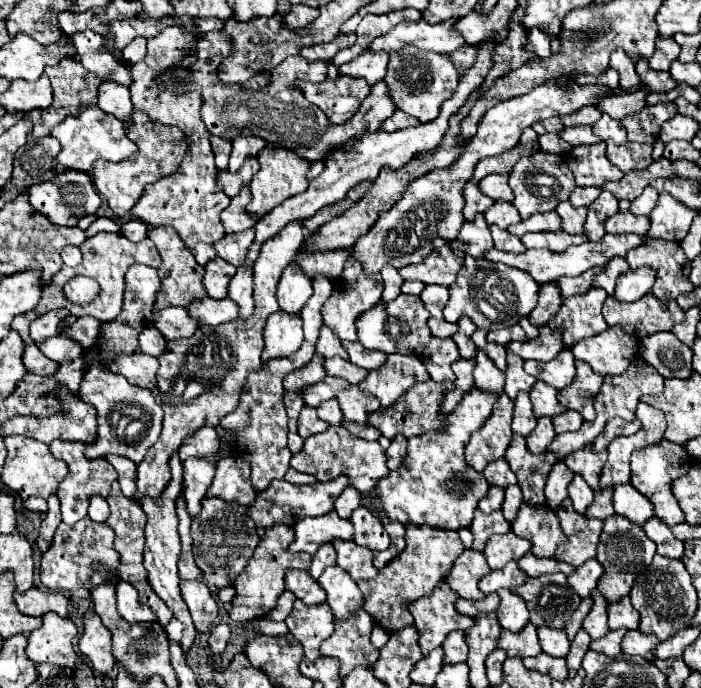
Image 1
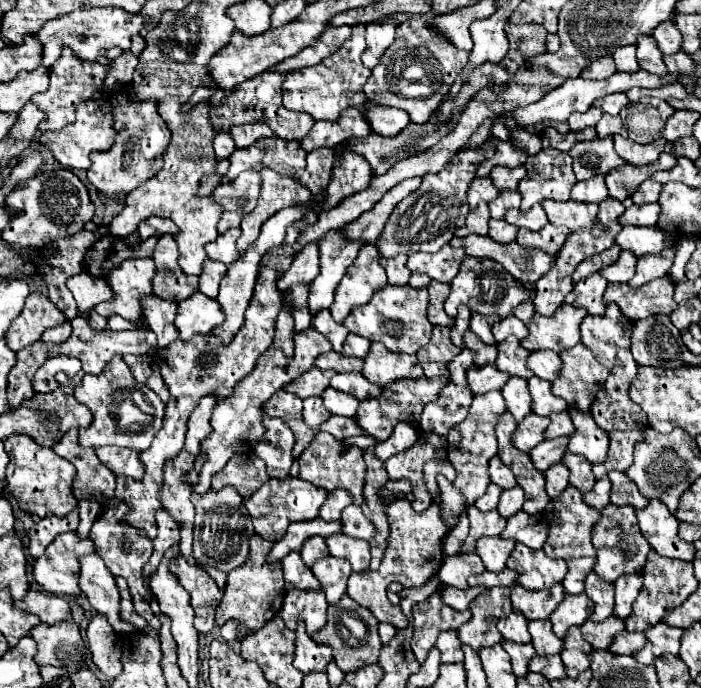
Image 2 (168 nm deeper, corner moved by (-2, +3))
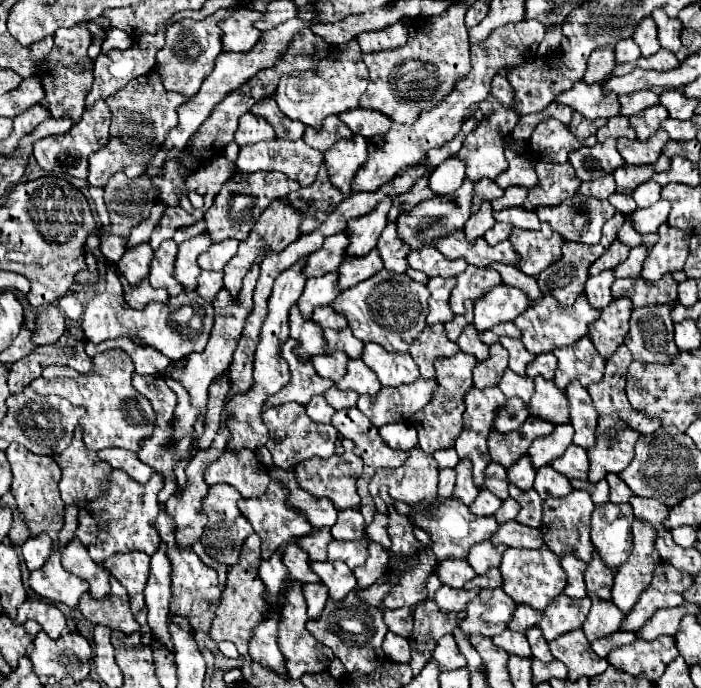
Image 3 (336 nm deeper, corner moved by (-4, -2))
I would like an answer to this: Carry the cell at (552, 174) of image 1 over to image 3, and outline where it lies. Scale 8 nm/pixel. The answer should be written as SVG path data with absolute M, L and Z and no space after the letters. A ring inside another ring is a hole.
M537 162L535 172L539 176L539 184L529 188L529 196L523 204L525 210L535 210L539 206L557 206L571 198L581 186L581 180L575 176L575 170L569 162L553 164L553 162Z

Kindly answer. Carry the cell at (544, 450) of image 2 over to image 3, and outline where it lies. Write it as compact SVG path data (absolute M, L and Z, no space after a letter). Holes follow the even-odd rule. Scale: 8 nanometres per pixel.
M527 454L523 458L519 458L519 462L515 462L515 466L511 466L507 472L509 472L509 480L515 482L521 490L533 488L537 470L531 466L531 458L527 458Z

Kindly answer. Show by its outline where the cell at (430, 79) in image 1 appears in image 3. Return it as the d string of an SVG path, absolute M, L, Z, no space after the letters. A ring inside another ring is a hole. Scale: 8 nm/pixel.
M453 4L443 14L411 22L407 44L399 50L363 54L369 68L369 86L361 96L361 108L383 112L399 124L411 124L419 110L431 110L455 88L455 82L471 70L465 4Z

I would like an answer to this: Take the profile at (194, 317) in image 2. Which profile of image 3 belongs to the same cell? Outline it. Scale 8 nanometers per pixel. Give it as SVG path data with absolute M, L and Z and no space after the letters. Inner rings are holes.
M105 266L105 290L87 302L85 312L83 312L83 332L85 332L87 340L99 344L103 340L119 338L119 336L127 336L127 338L139 336L145 342L145 346L157 348L159 352L163 352L171 360L181 360L183 356L189 356L191 352L203 352L205 350L209 332L213 328L213 306L209 302L203 302L203 298L199 298L199 294L187 292L187 294L181 294L177 298L171 298L169 306L161 306L157 302L151 302L143 310L133 310L133 308L123 304L123 292L121 290L123 290L123 286L121 286L121 280L119 280L117 272L113 270L113 266ZM181 306L199 308L203 326L197 334L185 334L175 324L173 314Z

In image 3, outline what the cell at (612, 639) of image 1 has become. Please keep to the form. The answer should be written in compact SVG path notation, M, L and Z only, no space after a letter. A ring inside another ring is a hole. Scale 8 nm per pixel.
M591 596L591 600L593 600L593 606L583 624L585 638L593 642L597 638L605 638L619 632L625 614L613 602L603 602L597 596Z

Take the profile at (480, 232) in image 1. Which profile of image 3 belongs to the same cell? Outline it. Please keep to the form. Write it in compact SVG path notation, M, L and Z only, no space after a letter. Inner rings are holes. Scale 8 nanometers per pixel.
M483 202L481 210L477 214L471 214L471 218L467 220L463 232L467 236L469 242L475 242L477 238L481 238L491 226L495 224L495 218L493 218L493 212L491 212L491 204L489 202Z

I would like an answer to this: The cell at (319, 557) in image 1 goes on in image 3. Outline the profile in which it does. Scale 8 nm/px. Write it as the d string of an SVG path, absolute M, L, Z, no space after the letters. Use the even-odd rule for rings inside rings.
M323 528L323 530L313 530L311 534L299 538L297 546L309 554L309 562L317 562L317 560L327 560L327 544L331 540L333 538L329 528Z

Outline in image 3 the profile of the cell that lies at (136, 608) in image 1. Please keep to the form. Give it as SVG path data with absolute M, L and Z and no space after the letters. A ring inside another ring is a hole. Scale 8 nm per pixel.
M111 578L109 596L95 600L89 594L83 594L79 610L93 624L103 624L103 626L109 626L111 630L119 630L123 634L139 632L139 624L135 622L131 608L129 608L127 590L123 590L123 586L115 578Z

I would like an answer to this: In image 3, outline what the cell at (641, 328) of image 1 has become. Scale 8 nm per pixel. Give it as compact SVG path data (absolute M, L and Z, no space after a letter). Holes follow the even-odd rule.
M665 274L659 282L643 282L641 278L619 278L611 286L613 298L627 296L633 308L645 308L653 304L669 304L677 300L677 282L671 274Z

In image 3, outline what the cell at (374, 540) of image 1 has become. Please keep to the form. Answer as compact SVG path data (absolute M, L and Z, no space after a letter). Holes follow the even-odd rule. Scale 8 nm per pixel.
M359 510L339 512L339 518L331 528L331 534L335 540L361 540L363 532L365 532L365 524Z

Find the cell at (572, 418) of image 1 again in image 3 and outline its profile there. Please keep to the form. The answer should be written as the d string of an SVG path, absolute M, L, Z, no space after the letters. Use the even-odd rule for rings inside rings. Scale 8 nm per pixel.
M559 424L559 426L555 426L555 430L549 436L535 438L535 442L527 450L527 454L531 456L533 466L541 468L545 464L551 464L559 454L563 454L563 450L567 450L571 440L573 440L573 426Z

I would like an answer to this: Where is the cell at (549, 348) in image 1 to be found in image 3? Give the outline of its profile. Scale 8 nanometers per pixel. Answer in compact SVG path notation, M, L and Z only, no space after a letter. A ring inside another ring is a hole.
M581 294L573 306L561 308L551 296L545 296L531 308L527 308L519 318L515 318L515 326L523 334L523 344L531 354L543 354L543 352L553 352L559 346L573 346L579 338L587 334L587 324L595 322L599 318L599 310L591 308L587 304L587 298Z

